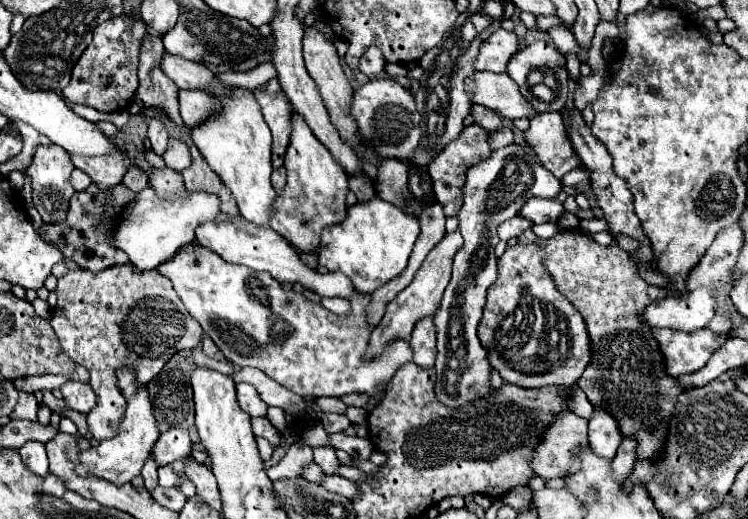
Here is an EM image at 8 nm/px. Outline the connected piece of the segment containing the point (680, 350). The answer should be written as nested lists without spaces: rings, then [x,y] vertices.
[[[652,328],[652,332],[660,342],[660,350],[666,358],[666,368],[670,376],[698,372],[712,358],[712,354],[728,340],[728,336],[720,336],[710,328],[694,332]]]

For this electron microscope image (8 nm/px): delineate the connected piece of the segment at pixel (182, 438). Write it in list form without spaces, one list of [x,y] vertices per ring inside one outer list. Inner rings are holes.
[[[170,428],[168,432],[160,434],[154,446],[154,460],[158,466],[166,466],[178,458],[186,458],[192,452],[192,440],[188,430]]]

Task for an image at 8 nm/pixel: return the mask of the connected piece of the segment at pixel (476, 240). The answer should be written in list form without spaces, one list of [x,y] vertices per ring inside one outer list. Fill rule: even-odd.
[[[508,144],[502,150],[496,150],[488,156],[488,160],[482,160],[478,166],[472,166],[466,172],[466,184],[462,188],[464,192],[464,206],[460,208],[460,232],[464,236],[464,246],[458,250],[452,266],[452,280],[444,292],[444,298],[440,302],[440,308],[436,310],[434,324],[436,324],[436,336],[438,336],[438,356],[436,356],[436,372],[438,372],[438,382],[436,382],[436,396],[442,404],[450,408],[458,408],[466,402],[472,402],[476,398],[482,398],[490,390],[490,364],[486,358],[486,350],[482,348],[476,328],[482,318],[482,308],[486,304],[486,290],[490,284],[496,280],[496,256],[494,256],[494,246],[498,244],[496,236],[496,226],[504,220],[510,220],[518,214],[518,210],[524,206],[526,200],[530,198],[554,198],[562,190],[562,182],[548,172],[544,166],[538,166],[538,162],[530,156],[528,150],[522,150],[518,144]],[[452,370],[456,372],[456,384],[454,390],[446,390],[446,372]]]

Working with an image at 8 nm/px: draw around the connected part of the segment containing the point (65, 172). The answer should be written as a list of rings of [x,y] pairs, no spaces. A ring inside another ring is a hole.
[[[50,146],[50,148],[36,148],[36,154],[34,154],[34,160],[30,164],[30,168],[26,170],[32,178],[32,200],[34,200],[34,206],[36,210],[40,212],[44,224],[60,224],[66,220],[68,216],[68,204],[70,204],[70,198],[74,196],[74,186],[70,182],[70,174],[72,174],[74,166],[70,162],[70,154],[60,148],[60,146]]]

